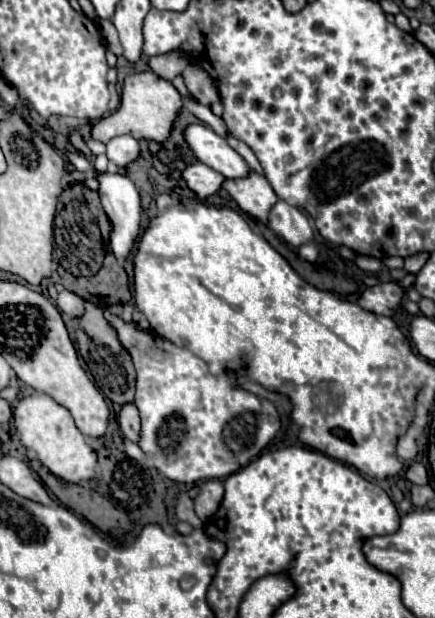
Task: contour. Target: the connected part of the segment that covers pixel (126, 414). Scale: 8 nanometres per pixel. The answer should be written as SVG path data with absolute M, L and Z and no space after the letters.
M123 405L119 417L119 427L123 431L123 437L127 441L133 441L133 443L139 443L139 435L141 435L141 419L139 419L139 413L137 413L137 407L135 405Z

